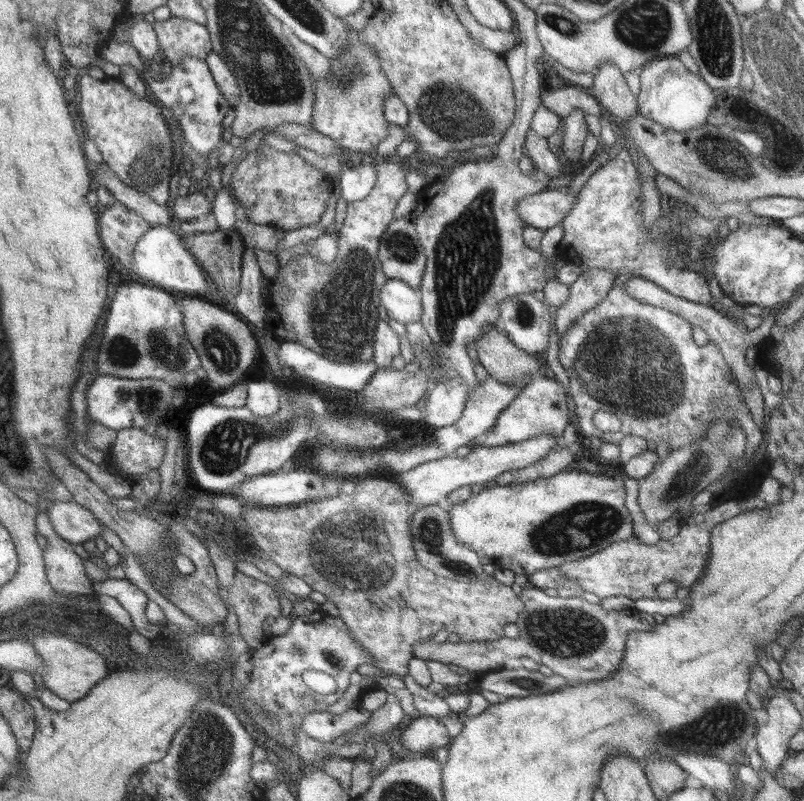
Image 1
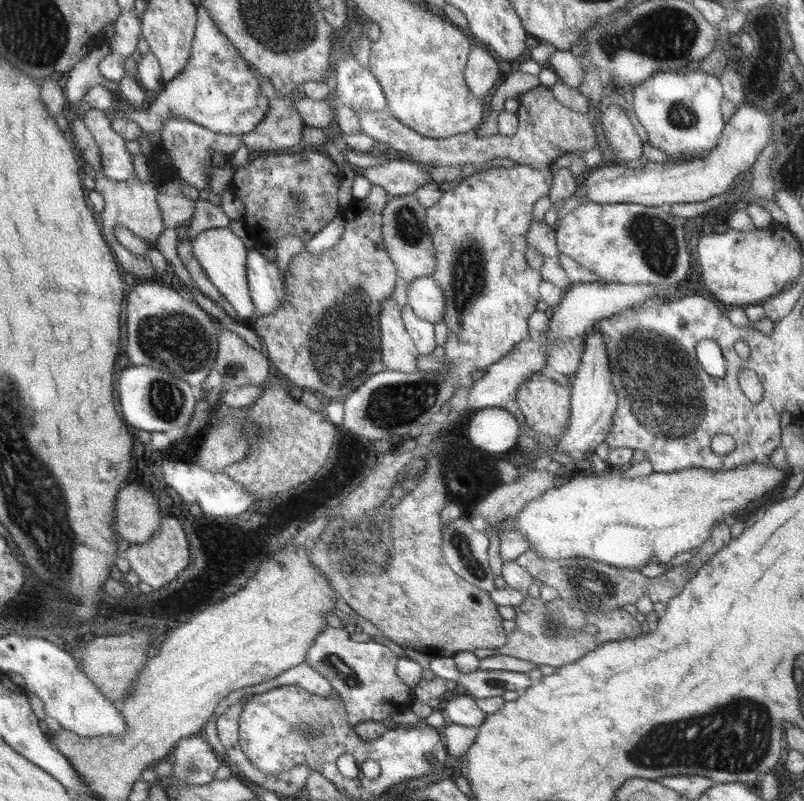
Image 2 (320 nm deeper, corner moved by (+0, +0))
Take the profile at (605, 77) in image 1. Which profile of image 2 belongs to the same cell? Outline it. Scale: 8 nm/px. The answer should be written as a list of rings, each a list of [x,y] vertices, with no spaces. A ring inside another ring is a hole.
[[[608,103],[600,115],[600,125],[605,131],[609,147],[613,150],[613,163],[625,164],[628,160],[642,158],[642,140],[626,115],[626,109]]]

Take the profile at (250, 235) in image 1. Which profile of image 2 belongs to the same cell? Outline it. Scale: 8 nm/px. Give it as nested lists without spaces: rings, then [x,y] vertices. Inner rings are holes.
[[[198,198],[190,226],[184,229],[186,231],[186,238],[184,240],[192,241],[197,234],[211,228],[229,228],[229,224],[230,218],[222,210],[222,207],[216,206],[216,204],[209,200]]]

